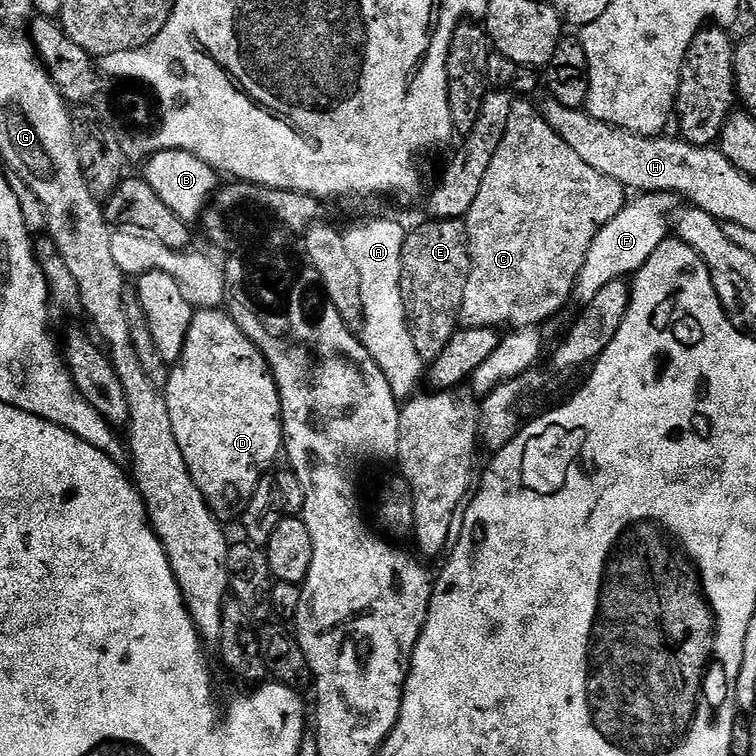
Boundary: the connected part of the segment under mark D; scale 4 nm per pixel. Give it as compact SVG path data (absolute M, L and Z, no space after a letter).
M206 308L193 315L190 334L186 334L186 346L180 359L171 365L167 376L168 385L163 385L162 391L170 414L170 426L174 426L174 438L178 442L178 450L182 450L182 458L186 458L194 486L202 490L202 498L221 521L243 517L250 498L254 498L258 482L269 475L271 468L268 467L279 456L281 459L284 443L280 395L264 356L254 342L242 334L227 311Z

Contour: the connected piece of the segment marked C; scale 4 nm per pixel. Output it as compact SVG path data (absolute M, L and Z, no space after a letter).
M520 98L513 103L510 110L509 125L505 130L505 137L502 144L498 146L498 152L491 159L490 168L486 171L486 176L479 187L478 198L470 207L466 217L468 225L468 257L472 259L470 266L470 278L466 282L466 290L462 298L462 310L460 311L460 324L466 328L495 328L497 330L517 330L520 328L536 328L543 320L548 320L551 316L556 316L568 304L568 299L573 299L576 290L576 279L582 270L582 262L602 226L614 218L623 210L626 203L626 190L614 178L606 178L606 174L601 174L599 170L594 170L594 166L582 162L566 142L555 132L545 121L543 115L532 104L527 104L527 99Z

